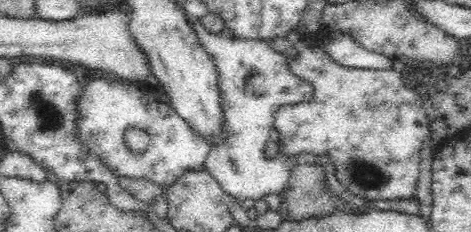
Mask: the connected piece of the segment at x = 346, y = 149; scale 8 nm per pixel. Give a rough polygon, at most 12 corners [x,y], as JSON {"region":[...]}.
{"region":[[287,68],[313,99],[274,117],[278,152],[329,156],[347,192],[413,197],[430,135],[401,72]]}

